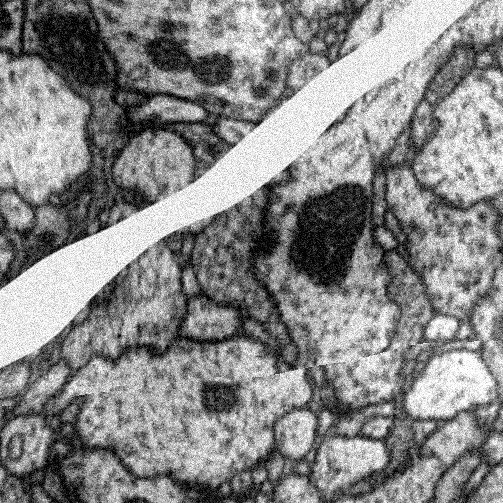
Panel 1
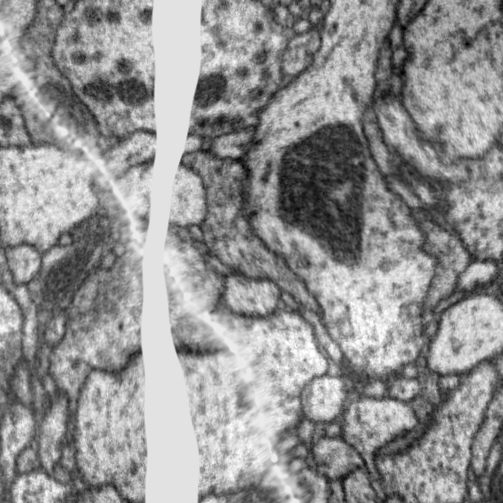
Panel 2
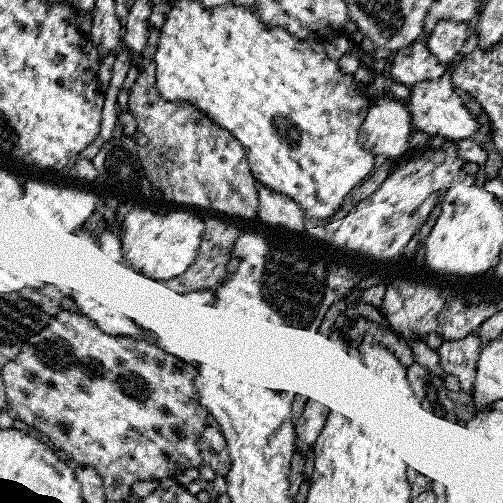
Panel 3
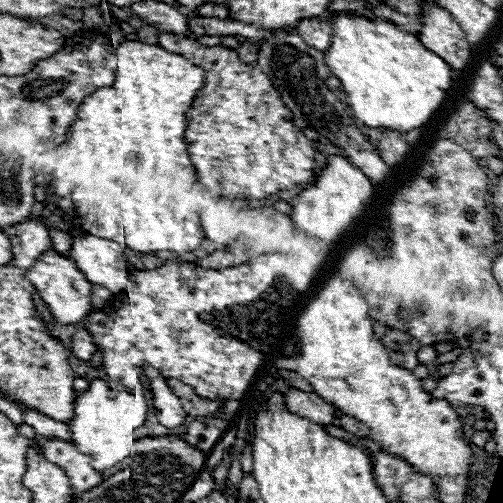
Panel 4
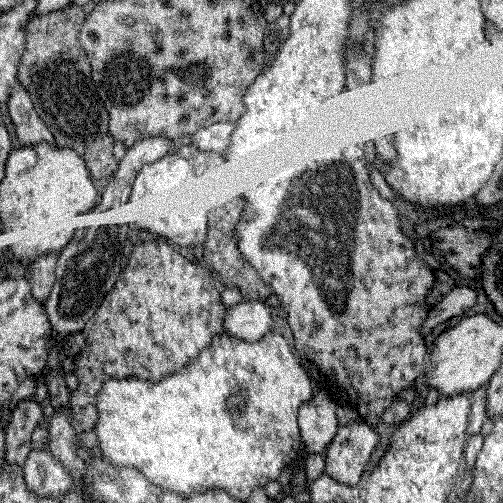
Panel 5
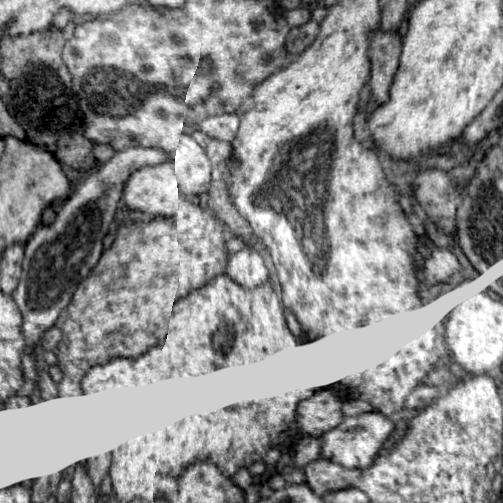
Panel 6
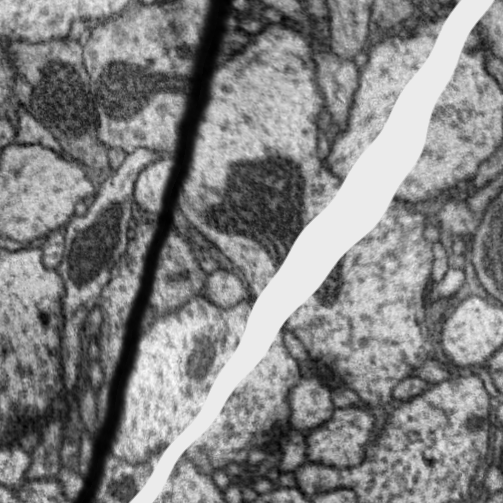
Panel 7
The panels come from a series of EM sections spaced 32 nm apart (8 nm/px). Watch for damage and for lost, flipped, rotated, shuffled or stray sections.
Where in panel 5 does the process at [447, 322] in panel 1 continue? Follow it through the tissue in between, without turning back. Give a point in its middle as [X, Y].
[457, 302]

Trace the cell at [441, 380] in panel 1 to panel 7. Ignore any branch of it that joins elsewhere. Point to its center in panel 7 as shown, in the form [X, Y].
[474, 330]

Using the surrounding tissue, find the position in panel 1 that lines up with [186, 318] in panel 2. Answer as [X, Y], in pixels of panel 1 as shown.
[143, 326]

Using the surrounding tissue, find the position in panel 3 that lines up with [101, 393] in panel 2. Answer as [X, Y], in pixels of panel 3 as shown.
[176, 84]

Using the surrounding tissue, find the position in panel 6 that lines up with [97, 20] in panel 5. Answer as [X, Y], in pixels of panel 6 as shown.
[80, 38]

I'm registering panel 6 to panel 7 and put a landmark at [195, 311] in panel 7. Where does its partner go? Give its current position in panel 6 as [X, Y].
[221, 289]

